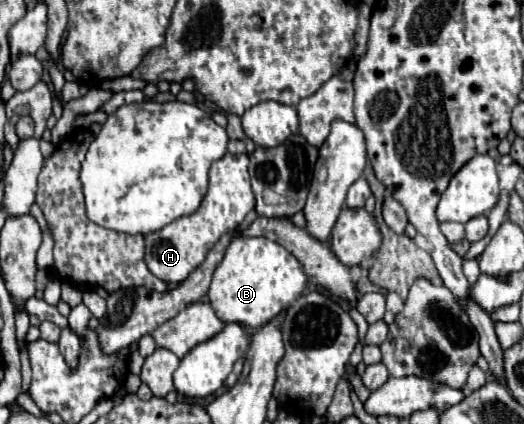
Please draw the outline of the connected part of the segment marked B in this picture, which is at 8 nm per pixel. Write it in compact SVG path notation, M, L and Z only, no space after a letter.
M236 237L230 241L224 259L216 265L208 303L220 321L234 321L256 329L298 299L306 285L308 281L300 263L282 245L264 237Z

